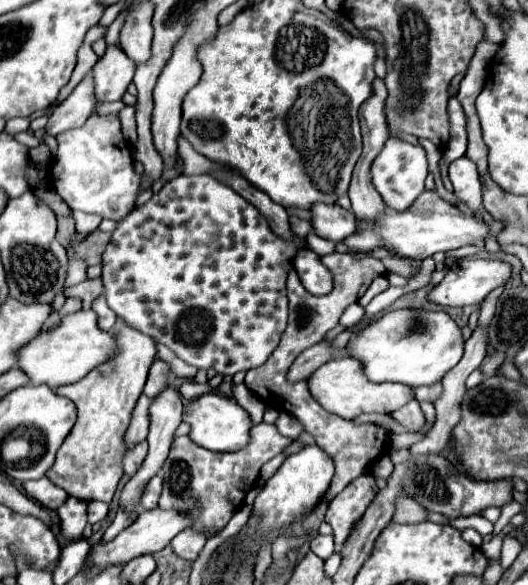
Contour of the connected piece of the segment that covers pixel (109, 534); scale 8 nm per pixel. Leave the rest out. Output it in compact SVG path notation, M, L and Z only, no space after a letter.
M117 511L117 517L113 519L113 523L107 527L107 531L103 533L103 537L101 537L101 541L103 543L107 543L107 541L111 541L111 539L115 539L129 523L133 523L133 515L129 515L129 513L125 513L125 511Z

